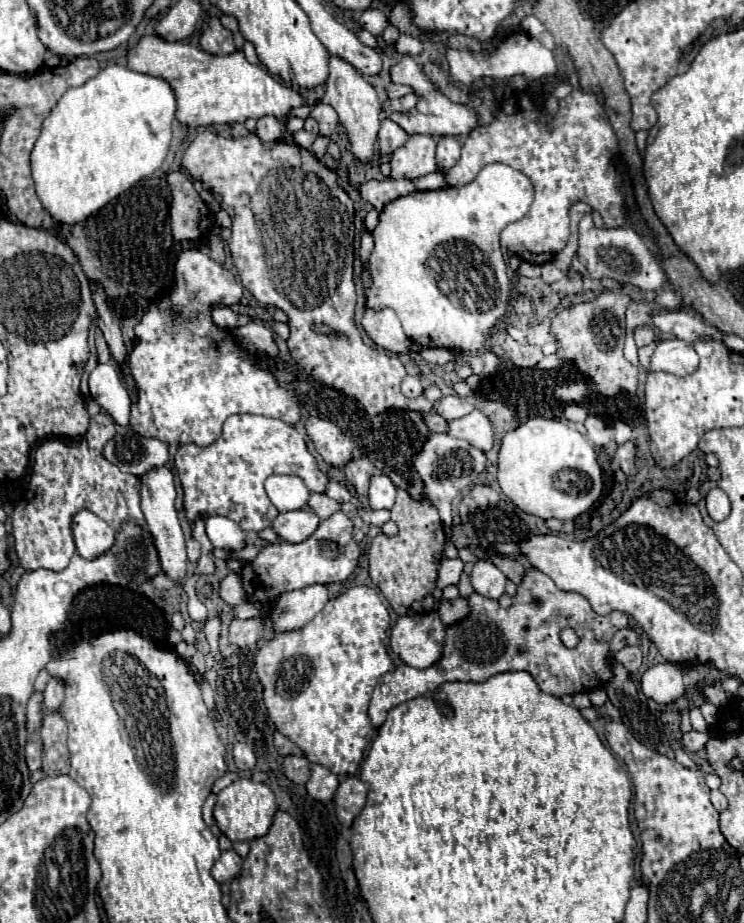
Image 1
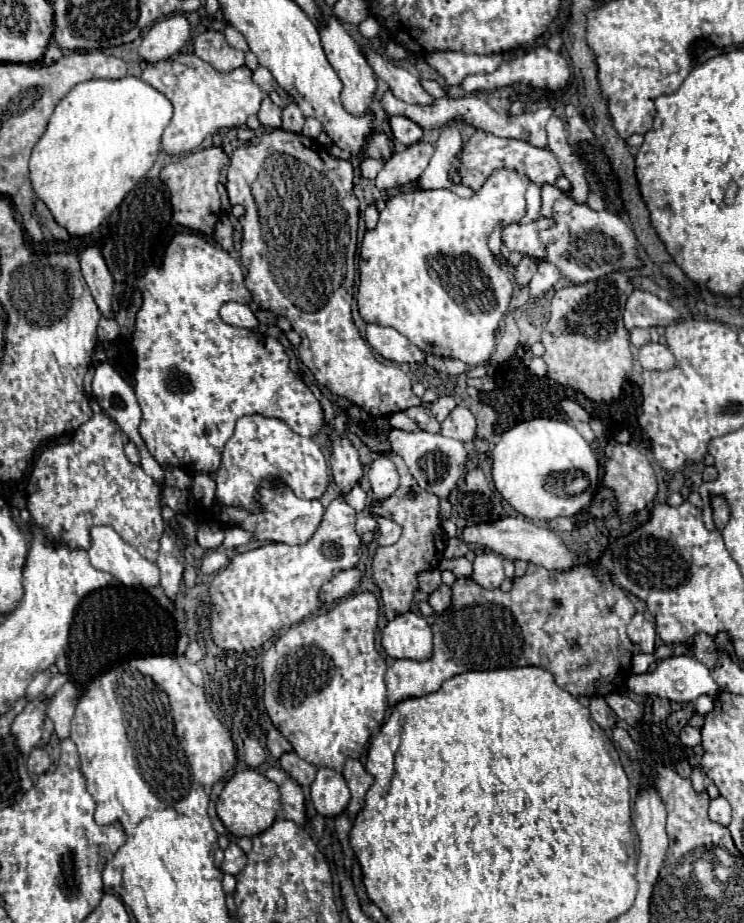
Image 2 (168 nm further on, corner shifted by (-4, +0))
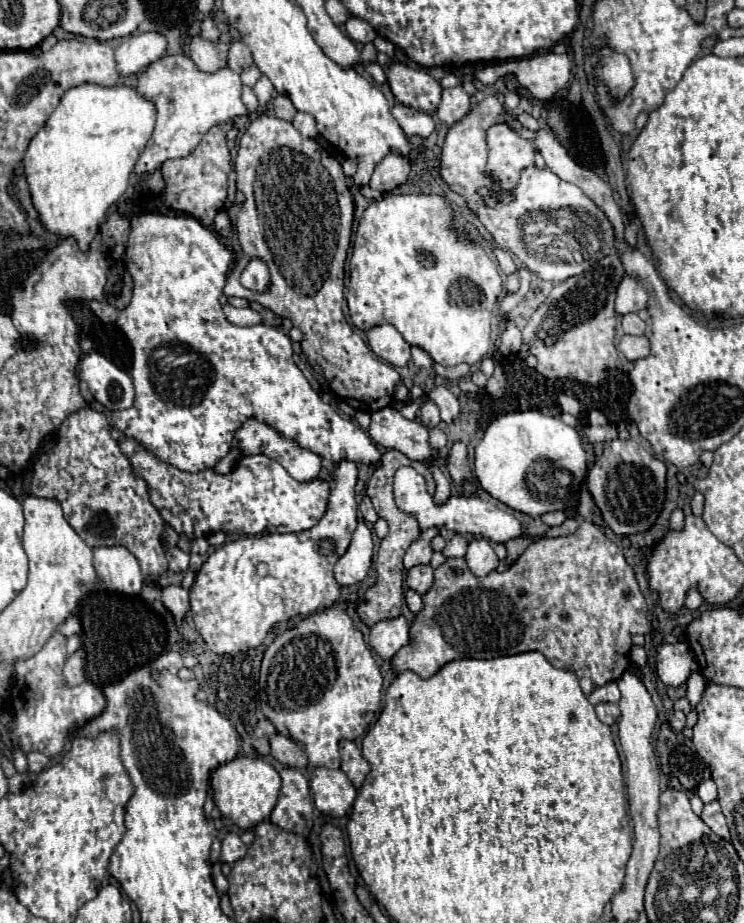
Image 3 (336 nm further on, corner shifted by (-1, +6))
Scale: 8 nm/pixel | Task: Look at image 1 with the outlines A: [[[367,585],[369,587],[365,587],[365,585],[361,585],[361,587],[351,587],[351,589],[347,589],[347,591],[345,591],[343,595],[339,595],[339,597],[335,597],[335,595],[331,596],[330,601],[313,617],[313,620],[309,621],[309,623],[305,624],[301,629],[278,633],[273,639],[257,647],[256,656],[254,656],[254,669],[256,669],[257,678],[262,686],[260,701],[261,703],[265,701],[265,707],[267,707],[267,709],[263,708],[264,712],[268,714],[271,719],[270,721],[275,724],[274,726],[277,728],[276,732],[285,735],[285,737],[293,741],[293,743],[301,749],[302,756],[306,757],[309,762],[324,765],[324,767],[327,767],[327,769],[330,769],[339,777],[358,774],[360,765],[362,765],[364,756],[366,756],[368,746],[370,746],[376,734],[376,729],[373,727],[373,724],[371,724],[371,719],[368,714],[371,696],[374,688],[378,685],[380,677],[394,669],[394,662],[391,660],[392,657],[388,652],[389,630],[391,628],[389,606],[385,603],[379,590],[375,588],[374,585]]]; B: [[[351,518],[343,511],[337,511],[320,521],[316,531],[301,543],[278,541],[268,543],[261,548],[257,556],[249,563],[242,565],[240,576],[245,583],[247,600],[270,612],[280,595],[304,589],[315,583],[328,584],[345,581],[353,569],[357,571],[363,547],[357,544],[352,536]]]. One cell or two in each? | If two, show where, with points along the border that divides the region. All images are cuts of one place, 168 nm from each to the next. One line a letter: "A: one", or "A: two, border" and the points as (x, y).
A: one
B: one

